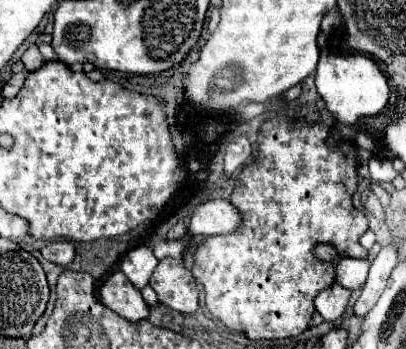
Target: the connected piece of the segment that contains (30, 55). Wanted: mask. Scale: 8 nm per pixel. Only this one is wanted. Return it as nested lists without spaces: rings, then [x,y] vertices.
[[[32,44],[32,46],[24,52],[22,62],[24,62],[26,70],[36,70],[38,66],[42,66],[42,64],[44,64],[44,58],[42,58],[42,54],[40,54],[40,50],[38,50],[38,46],[36,46],[36,44]]]

